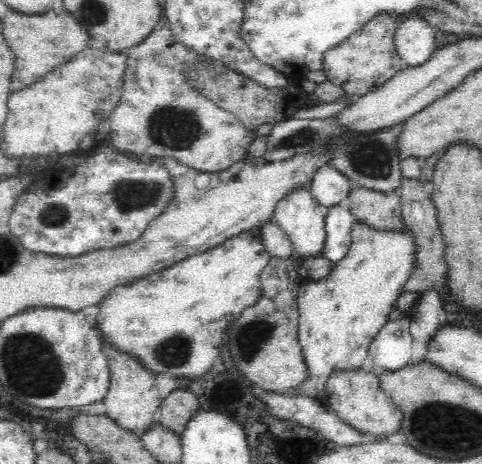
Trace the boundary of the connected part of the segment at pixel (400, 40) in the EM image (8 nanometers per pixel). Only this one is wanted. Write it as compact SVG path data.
M410 16L394 31L398 56L407 66L418 66L428 60L434 48L433 26L421 16Z

